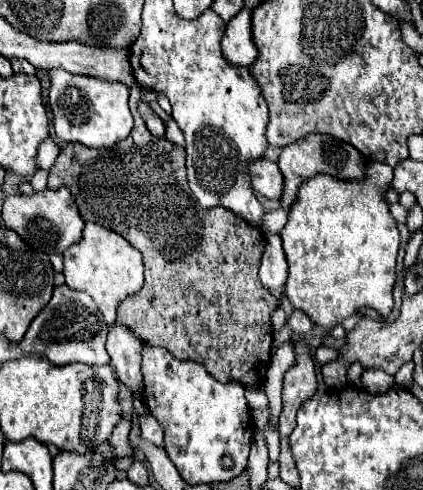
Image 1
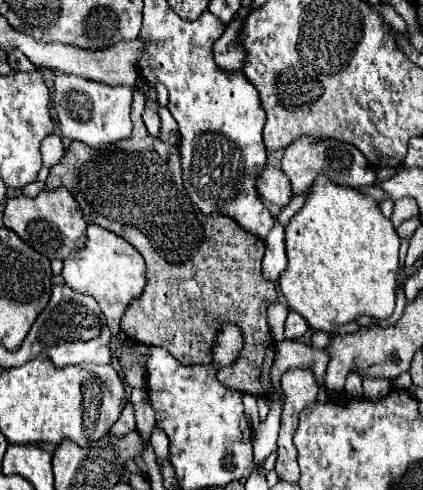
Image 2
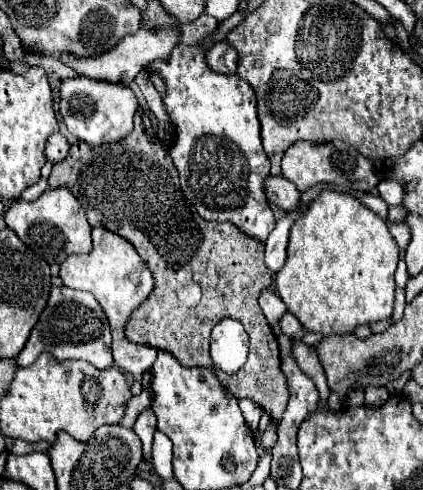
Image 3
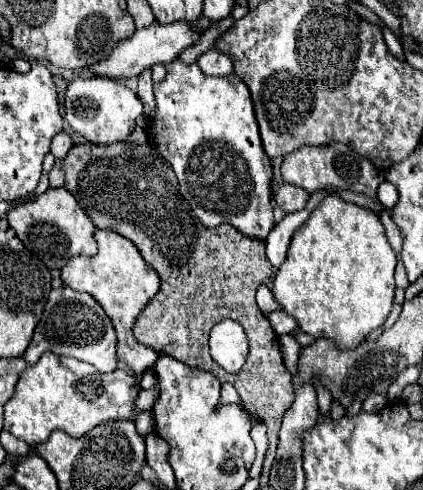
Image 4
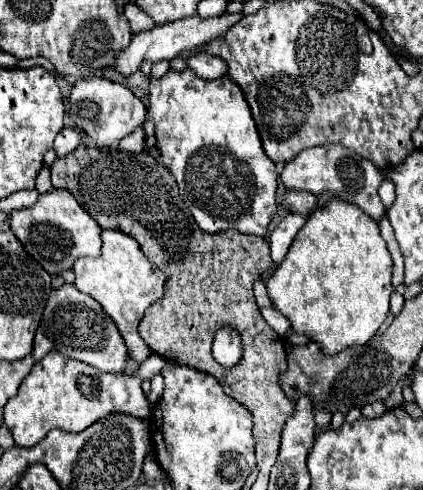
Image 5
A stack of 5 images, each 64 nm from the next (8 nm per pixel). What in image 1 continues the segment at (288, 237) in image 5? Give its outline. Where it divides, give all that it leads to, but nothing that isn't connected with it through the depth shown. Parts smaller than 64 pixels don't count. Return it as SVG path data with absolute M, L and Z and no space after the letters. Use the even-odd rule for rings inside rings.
M268 234L260 264L260 280L280 300L286 276L288 276L288 262L282 248L282 238L280 234Z

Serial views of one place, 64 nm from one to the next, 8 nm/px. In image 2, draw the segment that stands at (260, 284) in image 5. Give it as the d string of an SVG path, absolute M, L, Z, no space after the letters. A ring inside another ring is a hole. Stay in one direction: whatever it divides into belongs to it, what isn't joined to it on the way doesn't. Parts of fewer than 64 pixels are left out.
M278 300L268 302L266 306L268 306L268 324L272 330L272 336L276 342L282 342L284 340L284 320L286 320L288 308L284 304L280 304Z

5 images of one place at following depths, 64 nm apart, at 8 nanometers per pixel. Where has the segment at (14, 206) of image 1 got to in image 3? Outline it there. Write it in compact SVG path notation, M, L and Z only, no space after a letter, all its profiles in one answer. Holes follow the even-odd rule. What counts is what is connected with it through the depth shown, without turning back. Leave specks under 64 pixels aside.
M48 188L38 200L34 202L22 202L14 200L10 208L4 214L4 220L8 228L12 228L20 240L42 258L48 264L62 264L68 256L72 254L88 254L92 252L92 240L90 240L90 230L92 226L86 220L86 212L80 208L78 200L68 192L68 188Z

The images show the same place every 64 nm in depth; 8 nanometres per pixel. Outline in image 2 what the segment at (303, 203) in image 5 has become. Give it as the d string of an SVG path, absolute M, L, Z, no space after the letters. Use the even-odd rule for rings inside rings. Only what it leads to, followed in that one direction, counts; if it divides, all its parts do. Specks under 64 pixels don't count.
M266 166L258 178L258 192L264 200L284 208L292 200L292 186L282 170Z

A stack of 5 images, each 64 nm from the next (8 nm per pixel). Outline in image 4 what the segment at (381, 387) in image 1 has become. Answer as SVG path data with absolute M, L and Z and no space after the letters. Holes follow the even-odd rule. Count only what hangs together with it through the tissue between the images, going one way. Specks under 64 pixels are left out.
M376 394L376 396L368 396L368 400L364 400L362 410L364 410L364 412L370 412L370 414L376 414L376 412L380 412L386 404L388 404L388 402L386 402L386 396Z

